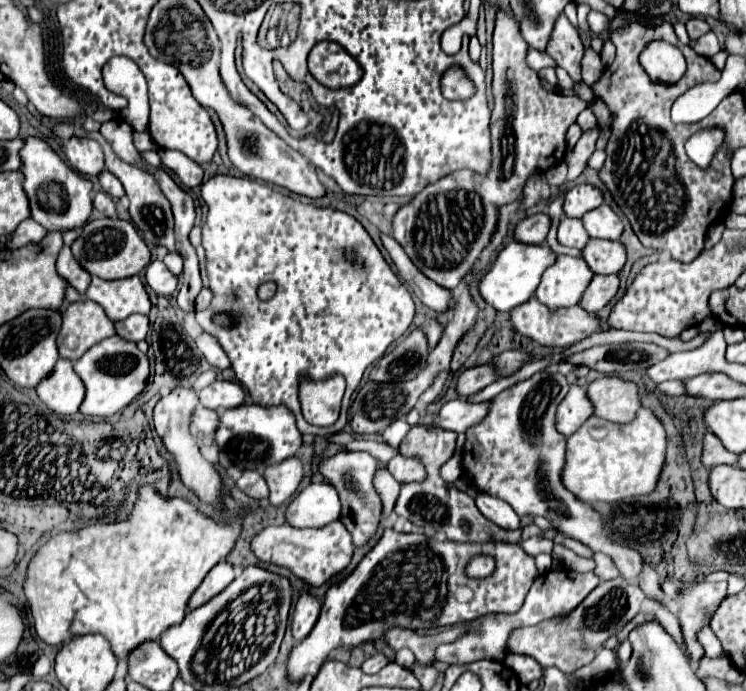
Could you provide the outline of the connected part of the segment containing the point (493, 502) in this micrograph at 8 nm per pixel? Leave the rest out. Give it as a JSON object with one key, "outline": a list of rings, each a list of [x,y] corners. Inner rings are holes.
{"outline":[[[475,498],[475,504],[481,510],[481,514],[491,522],[495,522],[497,526],[505,530],[521,528],[519,526],[521,518],[513,512],[513,508],[507,502],[501,502],[499,498]]]}

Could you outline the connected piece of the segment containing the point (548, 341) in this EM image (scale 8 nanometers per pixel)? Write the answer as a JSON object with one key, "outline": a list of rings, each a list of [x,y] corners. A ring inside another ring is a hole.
{"outline":[[[535,296],[529,298],[527,302],[515,306],[509,312],[509,320],[515,332],[519,332],[521,336],[527,336],[543,346],[553,346],[553,348],[567,348],[577,344],[579,340],[591,336],[593,332],[599,332],[603,328],[609,328],[605,320],[597,320],[597,316],[587,314],[585,310],[581,310],[581,306],[571,306],[565,310],[549,310],[545,304],[541,304]]]}

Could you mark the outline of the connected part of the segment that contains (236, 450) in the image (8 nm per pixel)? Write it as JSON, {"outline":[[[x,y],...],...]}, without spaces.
{"outline":[[[241,404],[237,408],[221,410],[219,412],[219,426],[215,430],[215,444],[219,446],[219,464],[223,468],[235,466],[239,470],[265,470],[265,466],[273,466],[277,462],[283,462],[289,456],[295,456],[295,452],[301,448],[301,432],[295,426],[295,418],[289,408],[285,406],[271,406],[263,408],[257,404]]]}

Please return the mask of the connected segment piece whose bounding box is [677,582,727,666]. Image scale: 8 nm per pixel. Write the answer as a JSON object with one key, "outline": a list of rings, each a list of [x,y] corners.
{"outline":[[[699,582],[693,586],[681,586],[681,594],[677,598],[677,618],[683,628],[687,652],[691,656],[691,664],[695,666],[705,650],[697,642],[697,632],[709,624],[709,614],[717,610],[723,596],[727,592],[727,582]]]}

